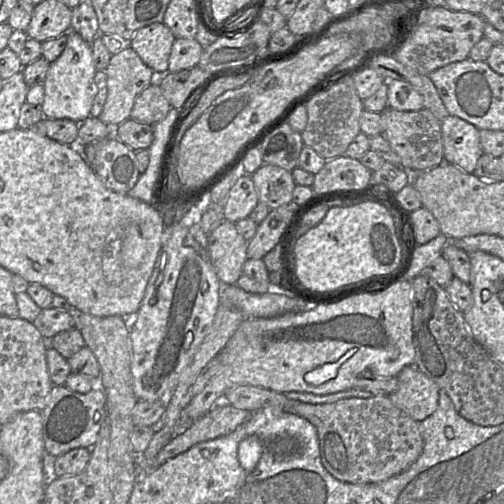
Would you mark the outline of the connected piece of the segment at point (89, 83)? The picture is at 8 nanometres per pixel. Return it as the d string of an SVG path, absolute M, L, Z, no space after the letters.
M69 31L65 49L50 63L43 82L45 95L41 111L44 118L70 119L78 124L89 118L96 95L95 73L91 43L86 42L77 32Z

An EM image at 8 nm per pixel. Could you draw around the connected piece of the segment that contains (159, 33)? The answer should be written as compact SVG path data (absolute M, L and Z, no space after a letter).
M159 22L137 30L126 44L140 56L157 77L169 73L169 57L175 39L170 28Z

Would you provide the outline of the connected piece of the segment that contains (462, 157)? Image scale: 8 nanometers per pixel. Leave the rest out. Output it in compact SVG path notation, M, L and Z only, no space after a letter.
M448 115L442 122L444 161L472 174L483 155L480 130L467 121Z

